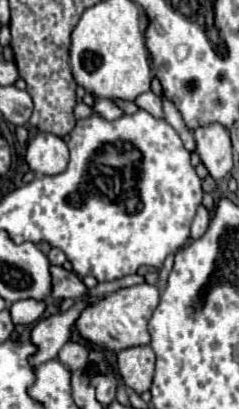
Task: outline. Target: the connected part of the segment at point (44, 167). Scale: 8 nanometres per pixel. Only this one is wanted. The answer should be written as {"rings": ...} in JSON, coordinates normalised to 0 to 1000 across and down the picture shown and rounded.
{"rings":[[[163,325],[121,345],[105,389],[155,428],[247,428],[280,413],[289,364],[264,340],[213,325]]]}

